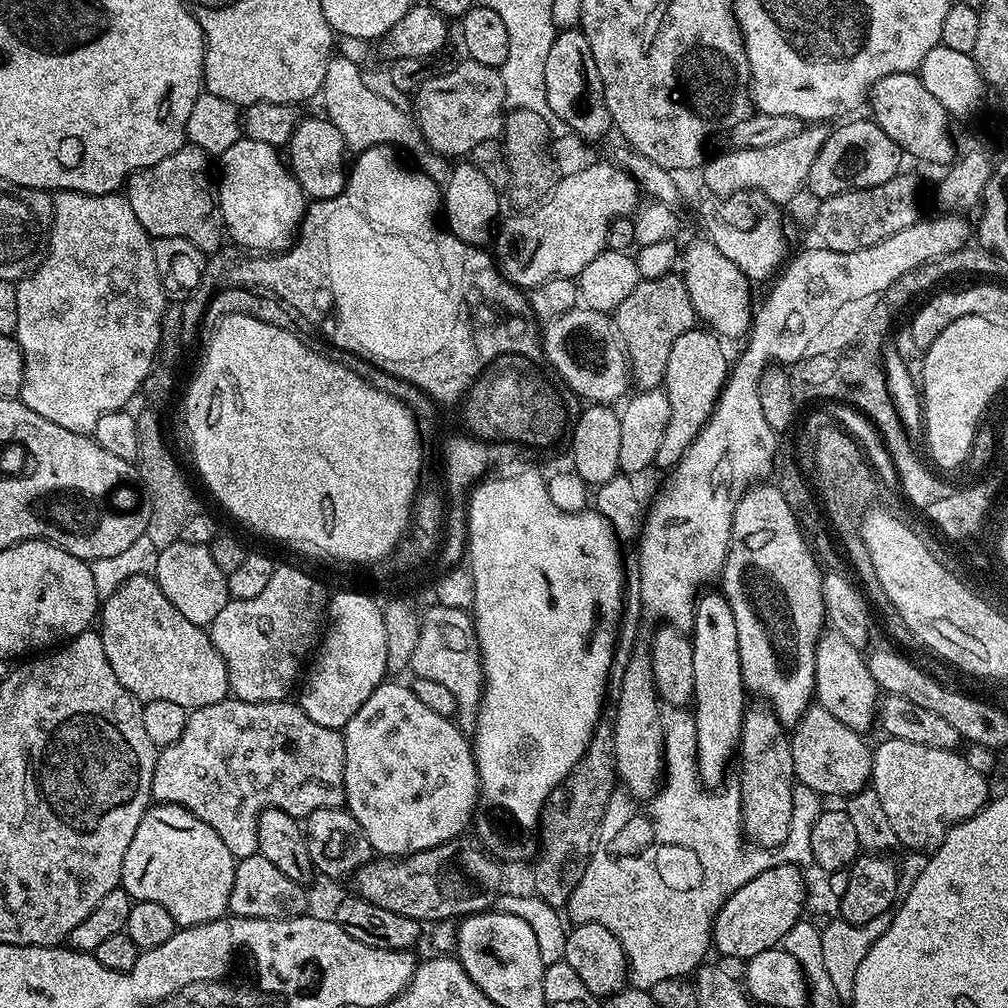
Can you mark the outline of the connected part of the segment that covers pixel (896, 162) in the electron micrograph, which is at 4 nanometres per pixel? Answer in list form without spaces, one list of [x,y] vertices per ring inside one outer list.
[[[871,118],[851,120],[829,131],[822,150],[818,150],[818,158],[814,158],[814,166],[810,166],[806,188],[816,198],[842,194],[848,189],[879,186],[902,172],[902,153],[894,138]]]

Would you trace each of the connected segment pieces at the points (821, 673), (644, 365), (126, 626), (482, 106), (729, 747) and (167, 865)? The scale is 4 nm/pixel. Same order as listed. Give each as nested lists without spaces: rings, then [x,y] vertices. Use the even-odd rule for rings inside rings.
[[[833,630],[825,631],[816,641],[814,674],[815,703],[830,710],[830,714],[834,714],[838,722],[846,722],[850,730],[867,733],[867,728],[874,724],[878,716],[878,689],[874,682],[874,674],[870,674],[868,669],[865,653],[851,645],[842,634]]]
[[[669,274],[657,280],[641,280],[638,286],[634,286],[634,290],[630,290],[626,302],[622,302],[622,306],[616,308],[614,320],[617,325],[625,324],[628,327],[626,351],[630,361],[630,376],[635,387],[637,384],[640,388],[656,389],[664,383],[666,362],[670,358],[670,350],[674,350],[674,342],[678,342],[682,334],[686,334],[698,324],[698,317],[690,300],[688,287],[684,285],[683,275],[680,274]]]
[[[151,575],[132,576],[103,601],[98,631],[110,670],[141,702],[161,700],[187,708],[229,699],[228,663],[201,625],[189,622]]]
[[[465,59],[450,74],[430,78],[414,94],[414,119],[432,151],[439,156],[464,158],[478,142],[495,140],[503,133],[506,105],[499,71]]]
[[[719,591],[708,592],[696,601],[694,623],[690,629],[690,639],[694,650],[694,719],[696,721],[696,770],[701,784],[720,786],[728,772],[728,763],[733,763],[740,746],[740,731],[746,707],[746,689],[742,678],[742,662],[738,650],[738,626],[734,626],[734,614],[728,600]]]
[[[156,802],[144,813],[142,822],[138,822],[138,830],[134,830],[130,850],[126,850],[126,858],[122,862],[120,882],[133,901],[158,902],[158,906],[170,910],[170,918],[174,918],[180,928],[192,928],[196,924],[218,920],[228,912],[237,863],[236,857],[226,850],[226,842],[222,842],[222,838],[218,838],[202,818],[181,804]]]

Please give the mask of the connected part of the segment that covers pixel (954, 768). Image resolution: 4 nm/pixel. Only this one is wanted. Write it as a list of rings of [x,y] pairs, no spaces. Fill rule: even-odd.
[[[884,738],[881,741],[880,745],[875,745],[872,754],[870,787],[878,794],[882,802],[882,811],[890,821],[890,827],[901,845],[905,844],[916,852],[931,854],[944,840],[949,828],[969,820],[988,803],[989,781],[974,770],[959,751],[951,748],[938,750],[934,746],[918,746],[918,742],[902,742],[891,738]]]

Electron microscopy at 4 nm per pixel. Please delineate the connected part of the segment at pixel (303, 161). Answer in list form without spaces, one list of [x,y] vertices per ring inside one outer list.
[[[317,114],[309,120],[301,119],[297,123],[286,145],[286,163],[292,176],[300,183],[305,197],[312,200],[329,200],[342,194],[346,183],[344,152],[346,153],[346,145],[342,130],[338,130],[338,126],[334,126],[334,122],[330,122],[323,115]]]

